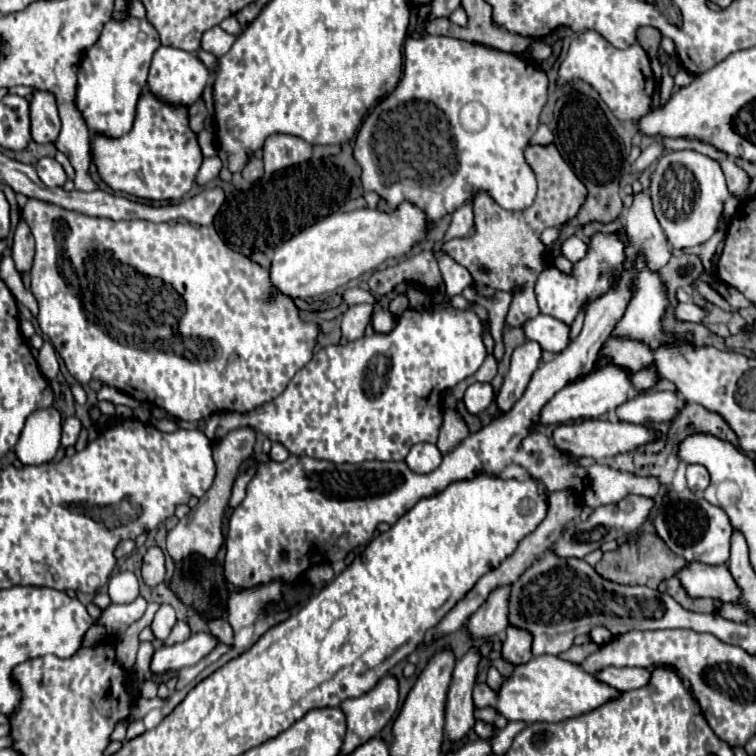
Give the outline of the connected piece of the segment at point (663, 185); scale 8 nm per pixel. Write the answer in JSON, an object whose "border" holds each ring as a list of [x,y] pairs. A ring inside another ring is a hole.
{"border":[[[674,150],[660,156],[650,176],[654,214],[672,248],[690,248],[706,242],[718,228],[718,218],[728,198],[724,172],[716,160],[694,150]]]}

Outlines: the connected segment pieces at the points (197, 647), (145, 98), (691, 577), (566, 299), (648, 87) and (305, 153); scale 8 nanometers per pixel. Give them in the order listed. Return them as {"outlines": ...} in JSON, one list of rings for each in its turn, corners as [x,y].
{"outlines":[[[[192,634],[186,642],[176,646],[160,646],[152,658],[152,672],[162,674],[166,670],[180,670],[198,664],[220,644],[212,634]]],[[[144,92],[140,96],[132,130],[120,138],[100,132],[94,134],[90,154],[100,178],[112,190],[128,192],[146,200],[182,198],[196,182],[204,158],[198,144],[198,134],[188,124],[188,108],[170,106],[158,100],[152,92]]],[[[688,562],[676,572],[680,586],[690,598],[714,598],[724,604],[742,604],[740,586],[726,566],[706,566],[702,562]]],[[[596,234],[590,240],[590,250],[586,258],[574,264],[574,272],[570,276],[562,274],[556,266],[544,270],[536,282],[536,298],[540,304],[540,312],[554,316],[566,324],[572,324],[580,310],[580,304],[586,300],[592,302],[596,296],[600,296],[612,284],[612,280],[622,272],[624,246],[626,246],[626,236]]],[[[588,30],[572,40],[570,50],[560,64],[556,86],[584,78],[584,82],[588,82],[598,94],[602,94],[602,100],[618,120],[638,120],[650,110],[652,94],[656,88],[654,74],[650,74],[648,64],[650,60],[640,44],[632,44],[626,50],[620,50],[594,30]]],[[[272,134],[266,138],[262,154],[264,154],[264,170],[272,174],[282,168],[310,160],[312,144],[290,134]]]]}

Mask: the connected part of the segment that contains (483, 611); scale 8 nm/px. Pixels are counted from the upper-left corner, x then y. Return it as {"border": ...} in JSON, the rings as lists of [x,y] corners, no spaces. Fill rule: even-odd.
{"border":[[[498,586],[490,592],[486,602],[470,616],[468,628],[474,636],[492,636],[508,626],[508,600],[512,586]]]}

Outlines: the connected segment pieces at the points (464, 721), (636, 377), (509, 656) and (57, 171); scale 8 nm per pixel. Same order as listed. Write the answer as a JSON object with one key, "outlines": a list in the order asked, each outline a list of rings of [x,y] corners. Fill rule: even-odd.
{"outlines":[[[[472,646],[456,664],[452,684],[446,698],[446,724],[444,734],[450,740],[460,740],[474,726],[474,702],[472,688],[476,680],[476,670],[480,664],[480,650]]],[[[652,368],[632,374],[632,386],[634,386],[636,392],[646,392],[646,390],[650,390],[656,380],[658,380],[658,378],[656,378],[656,372],[654,372]]],[[[508,626],[508,636],[502,646],[502,656],[512,664],[524,664],[532,658],[532,632],[516,626]]],[[[40,158],[38,164],[36,164],[36,172],[40,176],[40,180],[46,184],[46,186],[64,186],[66,182],[66,174],[64,174],[64,168],[54,160],[54,158]]]]}

